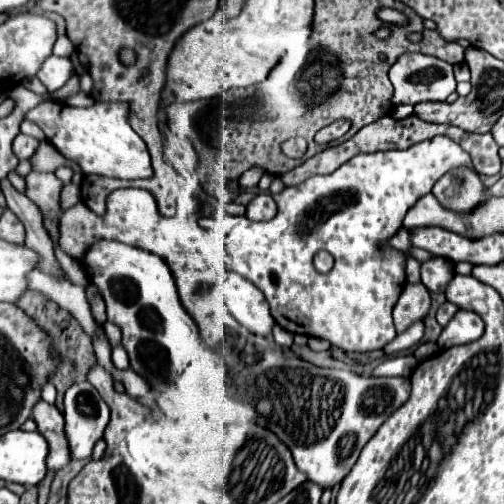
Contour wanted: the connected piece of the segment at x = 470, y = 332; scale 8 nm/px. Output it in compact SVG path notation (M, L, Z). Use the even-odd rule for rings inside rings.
M459 310L453 320L443 328L437 344L439 348L451 348L473 342L483 336L483 320L475 312Z

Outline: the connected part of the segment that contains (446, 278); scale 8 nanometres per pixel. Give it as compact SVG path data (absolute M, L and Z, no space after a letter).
M429 258L427 262L421 264L421 282L431 290L431 292L445 292L449 282L453 280L455 270L453 262L447 258Z

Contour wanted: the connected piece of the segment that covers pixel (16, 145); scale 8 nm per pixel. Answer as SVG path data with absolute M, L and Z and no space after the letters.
M19 134L15 140L13 140L13 152L19 160L29 160L33 156L33 152L37 150L37 140L31 138L31 136L25 136L25 134Z

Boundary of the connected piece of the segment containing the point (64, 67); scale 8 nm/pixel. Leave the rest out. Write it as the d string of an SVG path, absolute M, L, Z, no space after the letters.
M49 56L41 70L37 72L37 78L45 84L45 88L49 92L55 92L59 88L63 88L63 84L75 74L73 70L73 64L69 58L63 58L63 56Z

